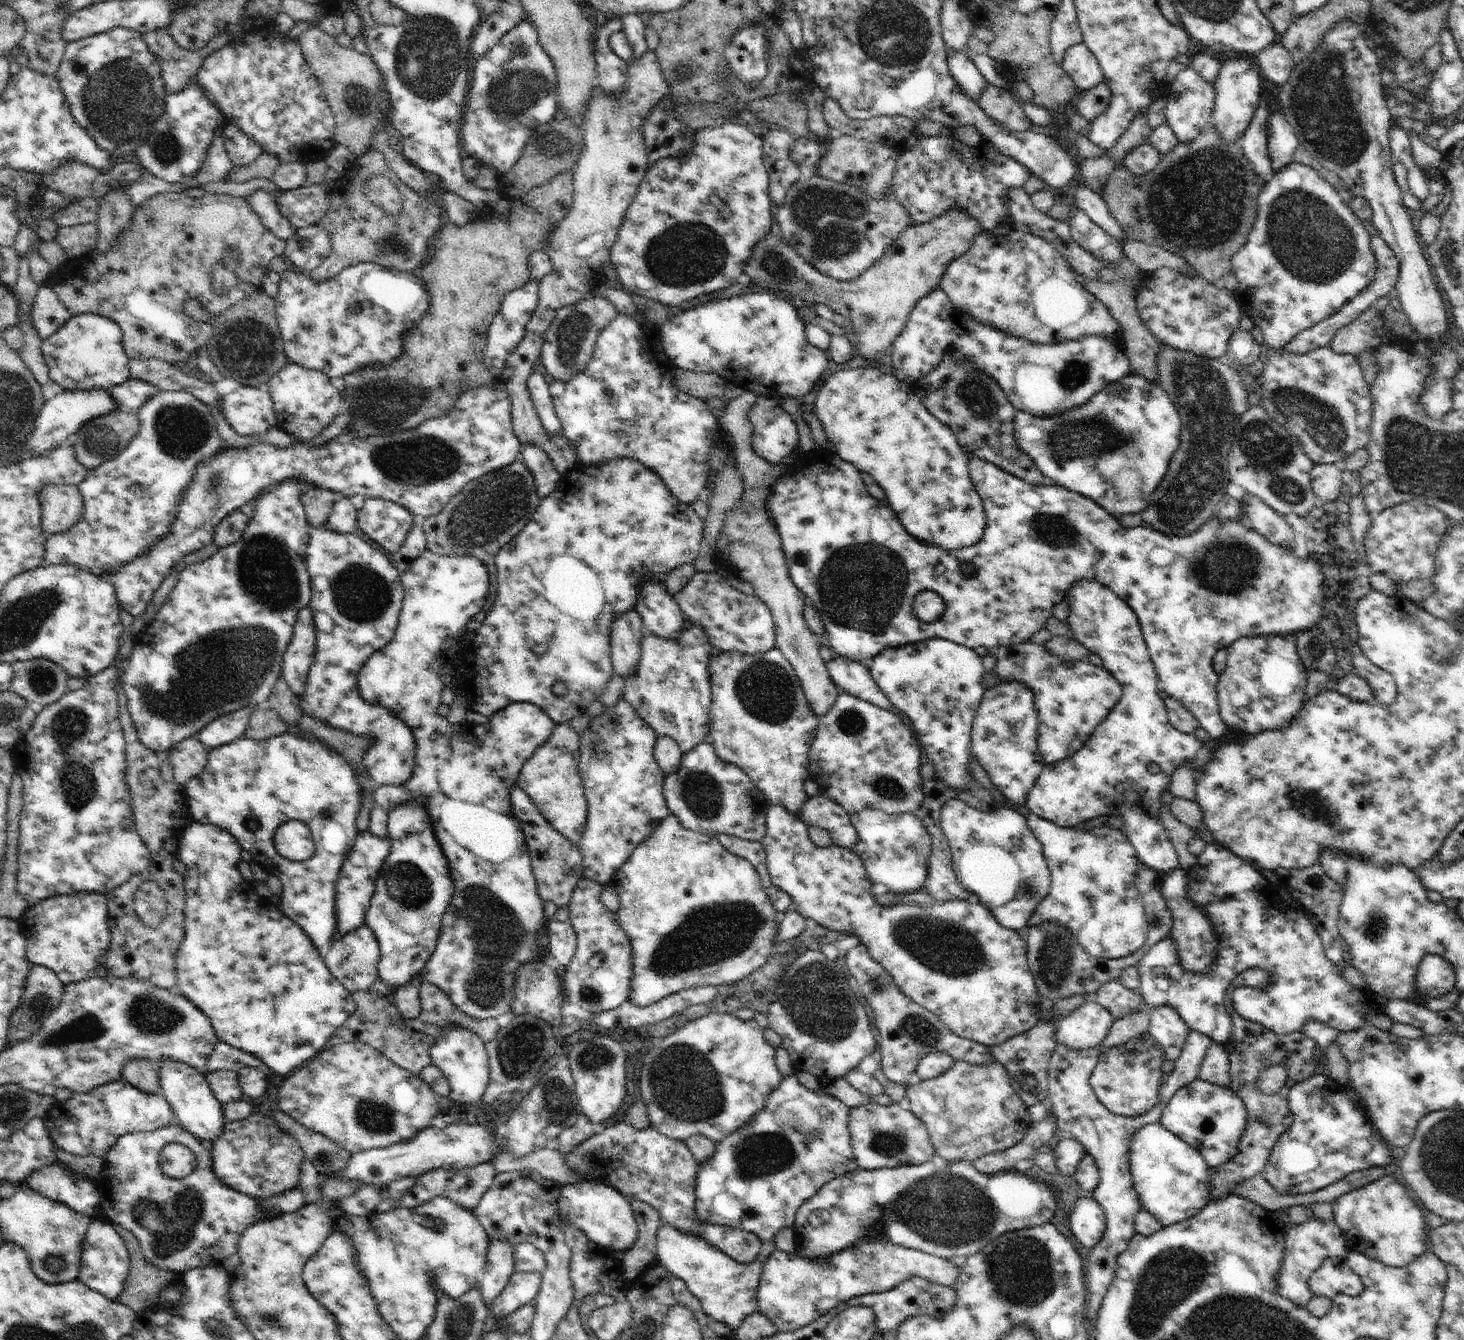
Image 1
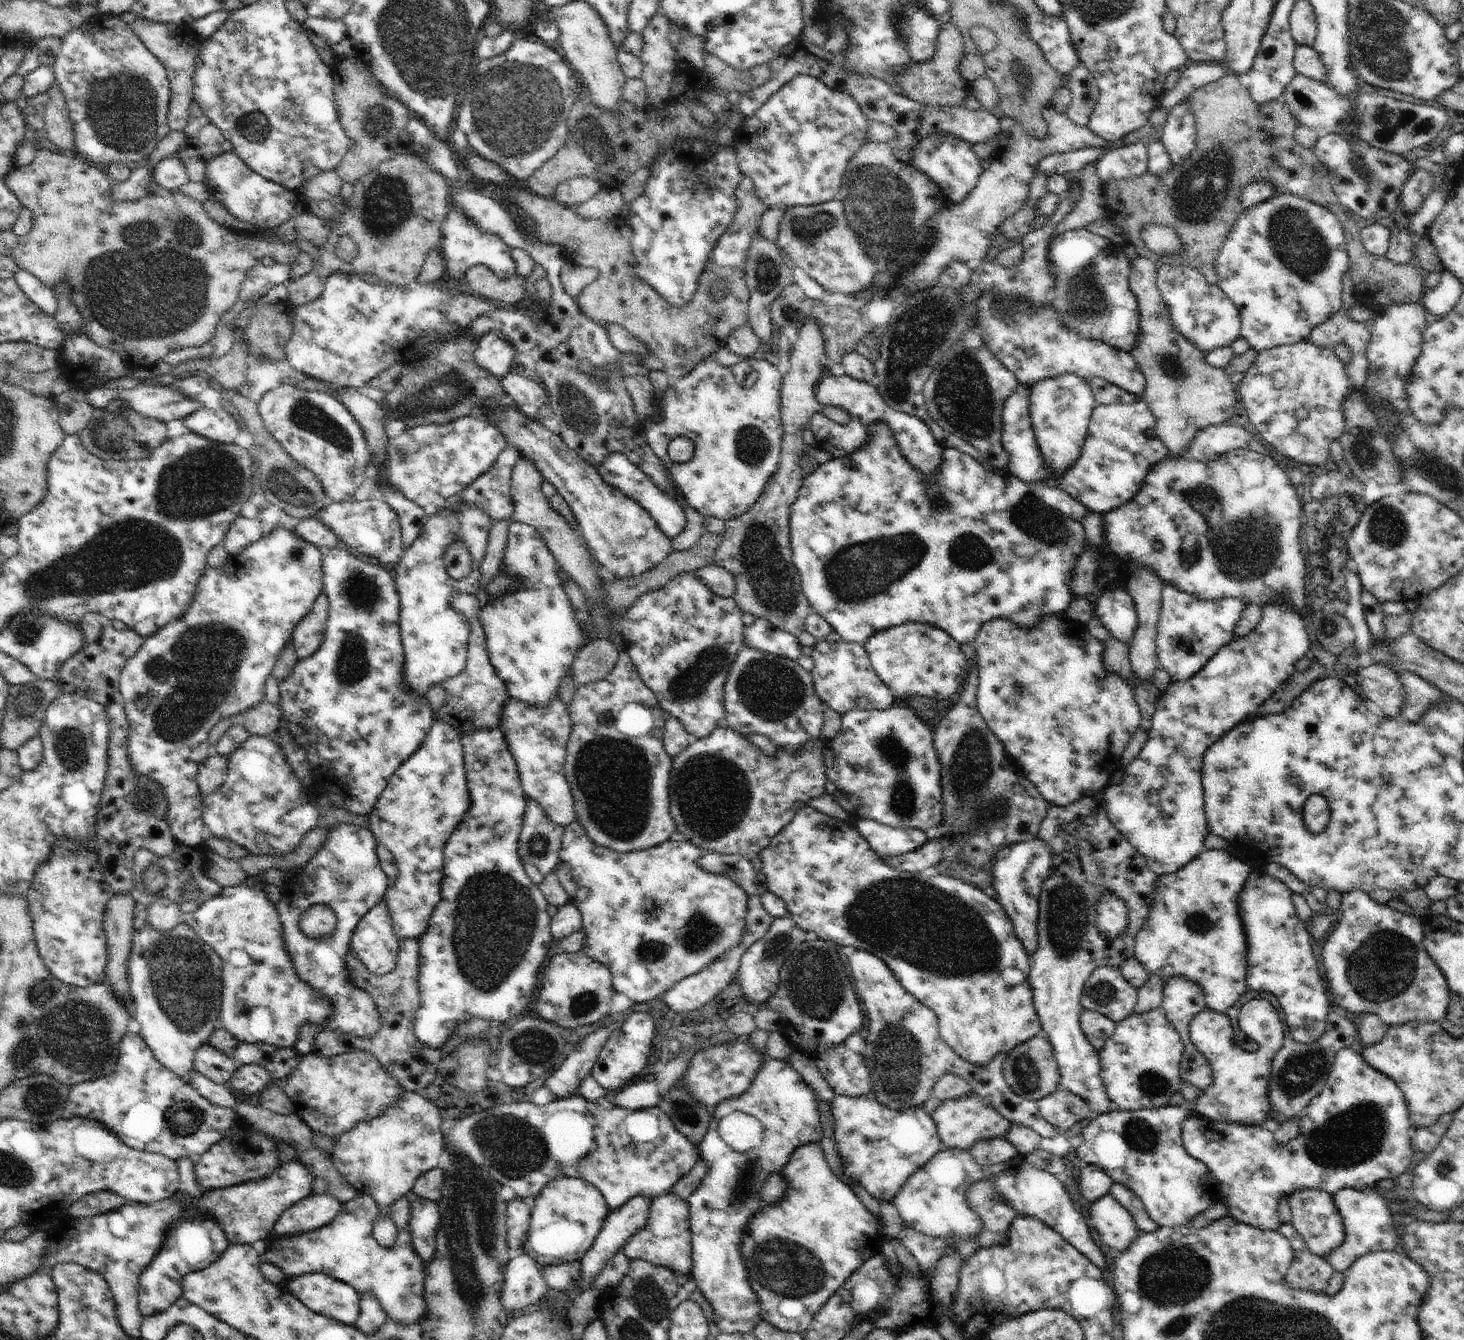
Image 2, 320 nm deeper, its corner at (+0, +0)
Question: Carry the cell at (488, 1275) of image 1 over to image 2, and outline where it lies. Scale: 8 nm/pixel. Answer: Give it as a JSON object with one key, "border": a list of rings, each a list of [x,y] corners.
{"border":[[[517,1197],[507,1204],[506,1230],[507,1241],[510,1248],[522,1247],[527,1239],[529,1222],[531,1219],[530,1200]]]}

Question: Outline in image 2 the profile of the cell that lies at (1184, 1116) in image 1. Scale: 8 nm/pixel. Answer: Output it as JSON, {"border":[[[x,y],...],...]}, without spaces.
{"border":[[[1351,1047],[1338,1052],[1324,1088],[1309,1102],[1305,1112],[1300,1134],[1283,1145],[1275,1141],[1270,1127],[1212,1121],[1200,1113],[1194,1115],[1194,1112],[1184,1121],[1181,1137],[1186,1152],[1213,1172],[1221,1188],[1227,1214],[1238,1222],[1278,1231],[1283,1223],[1278,1216],[1280,1198],[1288,1198],[1294,1191],[1302,1189],[1318,1189],[1331,1195],[1345,1188],[1362,1192],[1376,1190],[1381,1180],[1407,1175],[1418,1158],[1413,1148],[1413,1124],[1404,1093],[1389,1076],[1370,1066]]]}

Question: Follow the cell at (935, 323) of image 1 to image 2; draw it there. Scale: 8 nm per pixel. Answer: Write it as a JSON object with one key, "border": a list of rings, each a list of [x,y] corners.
{"border":[[[1078,375],[1044,379],[1030,387],[1030,416],[1036,442],[1053,478],[1064,476],[1079,458],[1086,440],[1091,414],[1097,407],[1087,380]]]}

